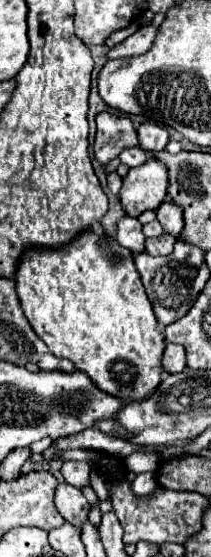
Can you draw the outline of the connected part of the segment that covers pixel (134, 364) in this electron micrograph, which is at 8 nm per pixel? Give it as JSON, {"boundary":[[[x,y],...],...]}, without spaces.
{"boundary":[[[94,223],[90,231],[82,231],[72,245],[60,247],[54,255],[50,255],[50,251],[26,251],[22,263],[18,263],[16,293],[34,333],[56,357],[70,359],[76,369],[88,373],[102,391],[124,401],[142,401],[152,395],[162,381],[164,371],[160,359],[166,345],[132,255],[134,253],[126,251],[100,223]]]}

